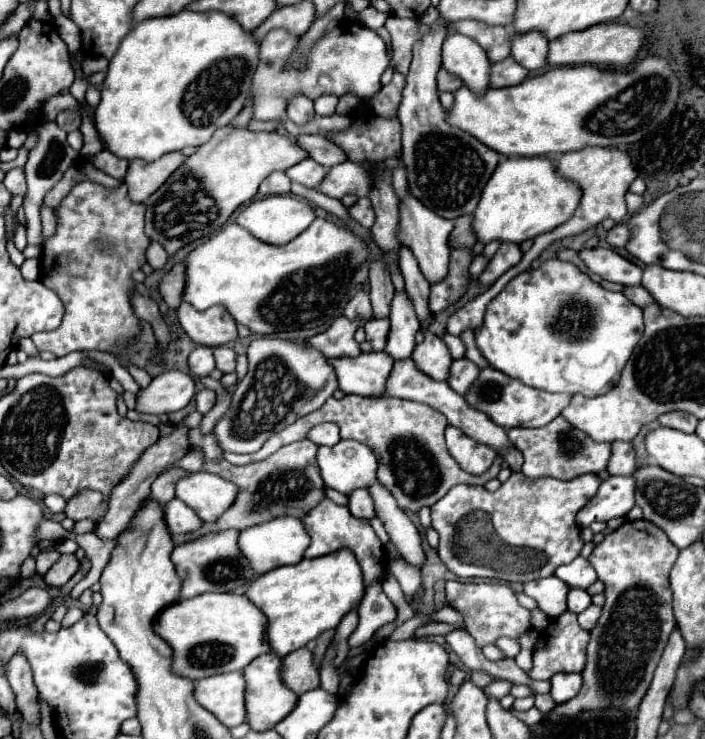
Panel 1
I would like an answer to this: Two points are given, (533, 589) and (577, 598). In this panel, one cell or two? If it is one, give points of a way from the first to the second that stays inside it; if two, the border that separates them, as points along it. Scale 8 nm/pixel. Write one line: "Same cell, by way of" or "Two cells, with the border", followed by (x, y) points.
Two cells, with the border (567, 610), (566, 599), (568, 591), (571, 588)

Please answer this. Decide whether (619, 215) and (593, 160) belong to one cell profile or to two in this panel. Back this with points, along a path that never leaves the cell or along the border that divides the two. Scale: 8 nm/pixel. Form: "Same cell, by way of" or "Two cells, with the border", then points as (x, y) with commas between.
Same cell, by way of (595, 185)

